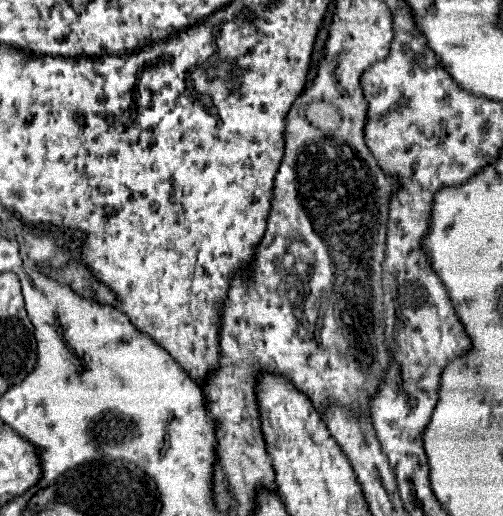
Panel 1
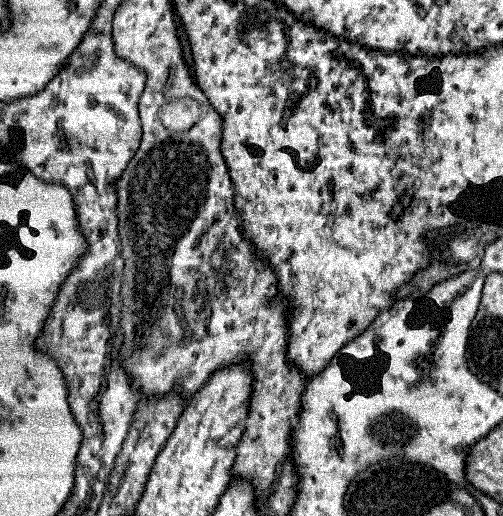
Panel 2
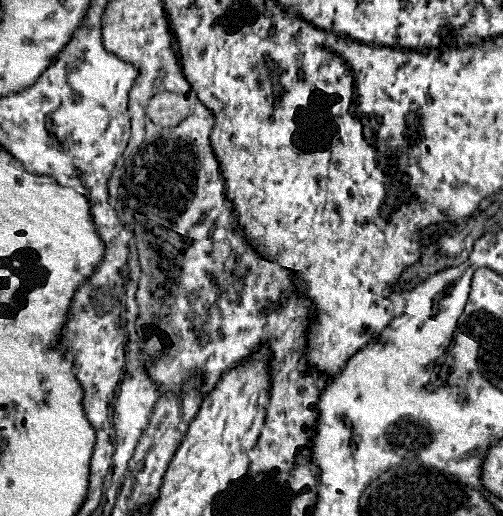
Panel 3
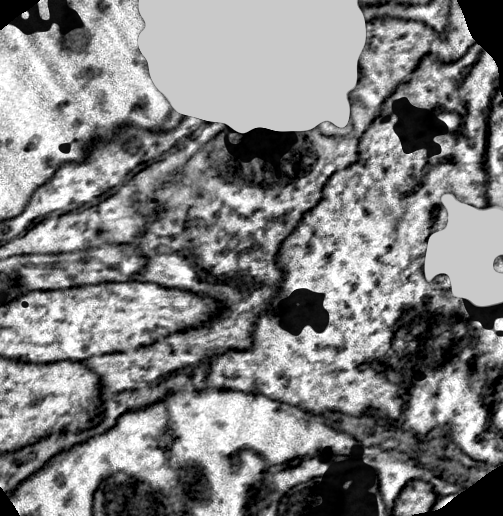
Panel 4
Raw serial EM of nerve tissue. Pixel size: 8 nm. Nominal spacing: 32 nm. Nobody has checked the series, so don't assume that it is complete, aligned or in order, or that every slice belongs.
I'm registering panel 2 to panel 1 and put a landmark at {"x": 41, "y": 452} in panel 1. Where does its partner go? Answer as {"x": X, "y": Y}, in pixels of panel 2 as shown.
{"x": 461, "y": 452}

